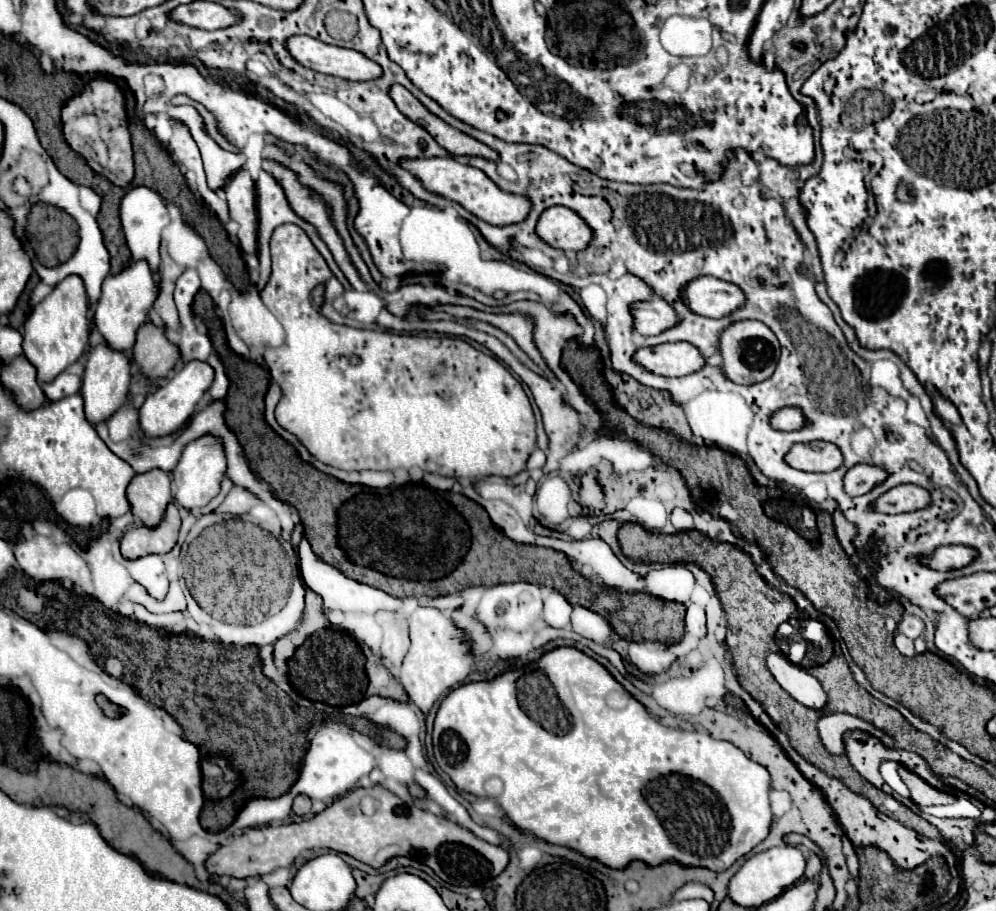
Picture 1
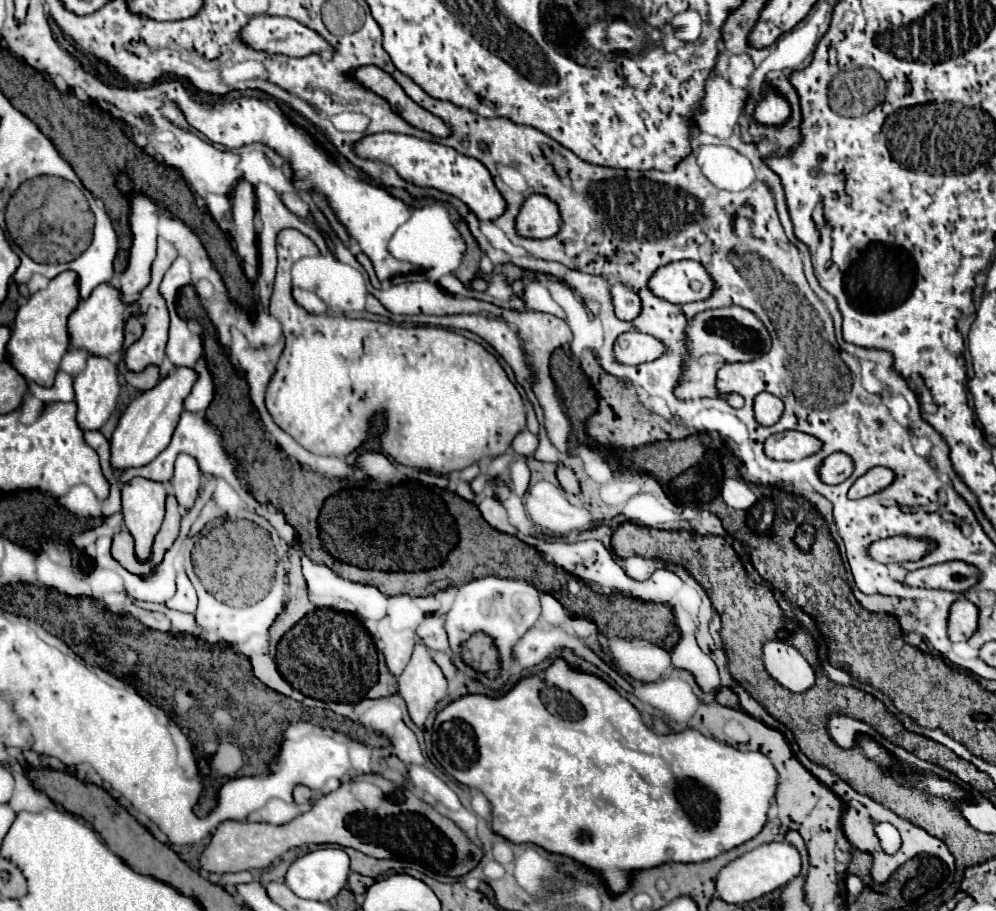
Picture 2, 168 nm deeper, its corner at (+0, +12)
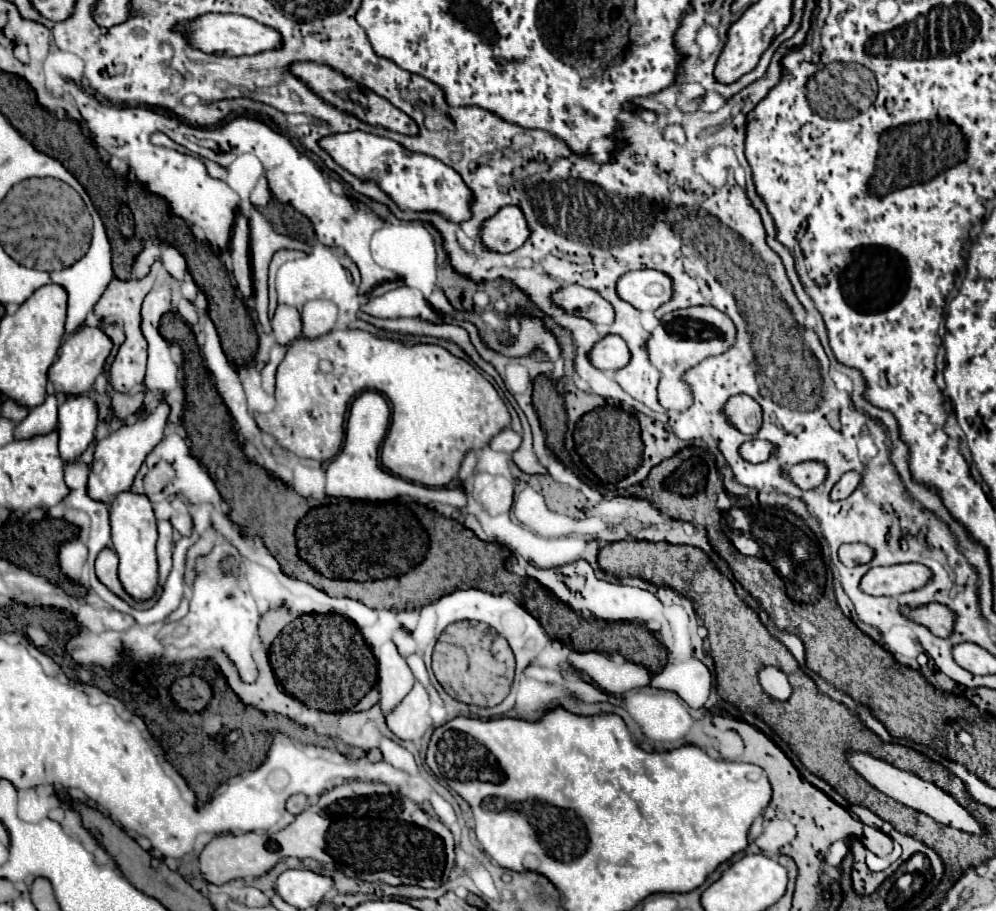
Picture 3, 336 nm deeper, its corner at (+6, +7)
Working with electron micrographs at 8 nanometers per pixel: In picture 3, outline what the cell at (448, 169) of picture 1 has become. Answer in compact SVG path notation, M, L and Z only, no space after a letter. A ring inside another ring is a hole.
M346 132L334 134L320 140L320 146L348 172L354 176L362 176L362 180L372 180L372 170L378 170L378 184L380 188L392 196L392 200L402 210L434 210L442 212L448 220L460 224L472 218L472 190L464 184L462 176L448 164L440 162L434 156L410 152L398 142L368 134L368 132Z

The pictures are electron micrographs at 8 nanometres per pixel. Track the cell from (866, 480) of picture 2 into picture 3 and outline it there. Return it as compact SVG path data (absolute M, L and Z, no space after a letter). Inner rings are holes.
M846 472L840 478L840 482L832 488L830 498L832 500L844 500L844 498L848 498L860 486L860 482L862 482L862 474L858 474L858 472Z

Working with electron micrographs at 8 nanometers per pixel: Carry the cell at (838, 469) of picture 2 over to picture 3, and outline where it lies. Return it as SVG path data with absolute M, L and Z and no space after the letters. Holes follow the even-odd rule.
M816 460L800 462L788 472L788 478L794 480L794 484L798 484L802 490L822 486L826 476L828 476L828 468L822 462L816 462Z

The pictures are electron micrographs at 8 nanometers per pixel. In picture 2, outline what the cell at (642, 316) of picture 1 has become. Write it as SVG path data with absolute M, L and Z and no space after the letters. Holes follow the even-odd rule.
M612 283L612 305L614 313L622 321L632 321L640 313L640 299L622 283Z

